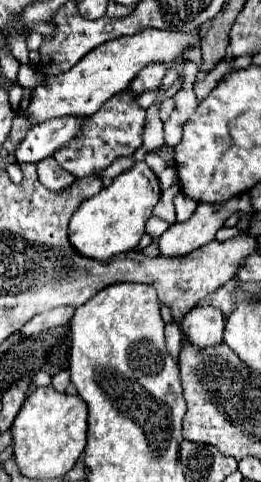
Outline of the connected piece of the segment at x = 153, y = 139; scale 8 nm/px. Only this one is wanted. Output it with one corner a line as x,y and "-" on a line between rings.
156,101
154,105
148,107
148,117
146,117
146,127
144,127
143,134
143,145
142,147
134,153
133,157
135,161
143,161
144,155
146,152
149,152
151,149
158,149
162,147
164,143
164,135
162,135
162,121
158,117
158,109
160,109
160,103
162,101

